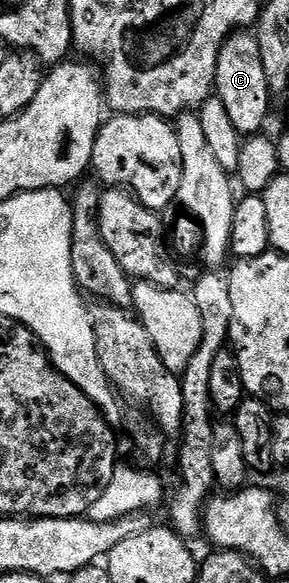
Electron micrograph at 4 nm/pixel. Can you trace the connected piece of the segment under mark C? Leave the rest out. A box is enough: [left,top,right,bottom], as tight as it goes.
[214,31,270,138]

